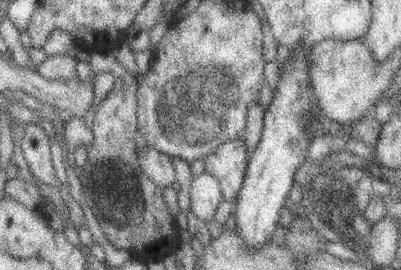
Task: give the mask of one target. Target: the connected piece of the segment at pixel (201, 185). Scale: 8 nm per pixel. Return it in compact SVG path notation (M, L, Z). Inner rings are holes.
M208 172L192 176L188 194L190 212L200 222L211 221L215 215L215 208L222 201L217 180Z

